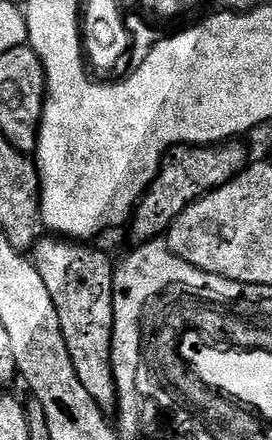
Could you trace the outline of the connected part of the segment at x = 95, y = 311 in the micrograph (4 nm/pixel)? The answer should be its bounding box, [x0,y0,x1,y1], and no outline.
[31,236,119,411]

